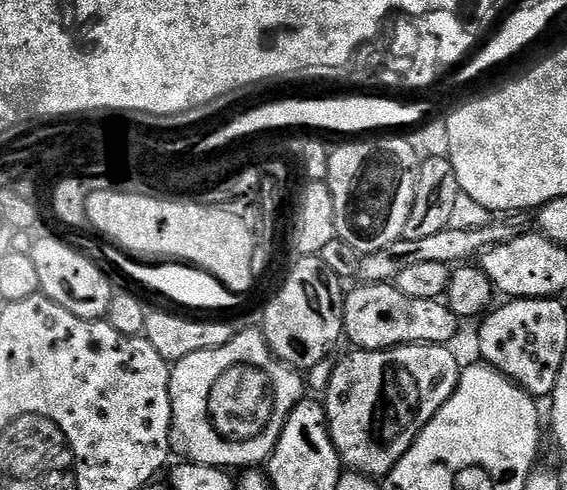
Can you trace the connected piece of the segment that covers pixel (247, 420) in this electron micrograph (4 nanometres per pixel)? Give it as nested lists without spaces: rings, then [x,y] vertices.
[[[258,328],[247,329],[244,333],[236,332],[232,336],[231,342],[225,347],[217,347],[209,351],[197,351],[197,355],[189,355],[185,359],[174,362],[171,370],[169,395],[171,396],[171,448],[176,454],[180,453],[180,458],[196,461],[202,465],[217,465],[220,467],[247,465],[243,467],[259,467],[270,458],[271,452],[277,447],[277,443],[281,439],[281,431],[285,427],[293,407],[297,407],[297,403],[304,400],[305,377],[300,370],[291,368],[290,365],[273,355],[273,351],[267,346],[267,340],[263,338],[262,332]]]

